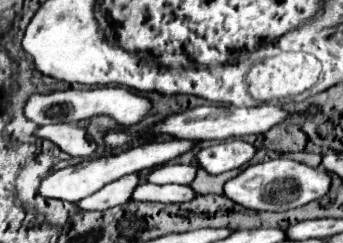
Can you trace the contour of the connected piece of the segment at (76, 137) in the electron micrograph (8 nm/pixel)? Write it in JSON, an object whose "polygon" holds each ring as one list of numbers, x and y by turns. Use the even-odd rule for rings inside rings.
{"polygon":[[52,124,52,126,42,126,36,130,36,136,52,140,60,150,74,158,90,158,98,144,86,130,78,124]]}

